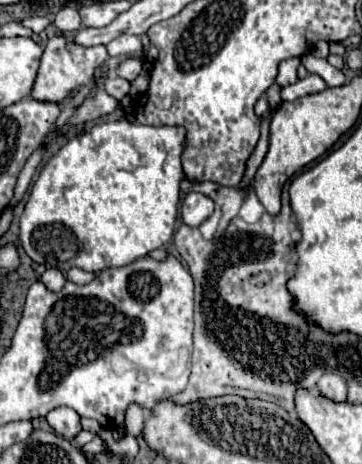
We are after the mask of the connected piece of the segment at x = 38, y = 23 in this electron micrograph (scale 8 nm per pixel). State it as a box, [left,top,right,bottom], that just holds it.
[20,16,50,34]

